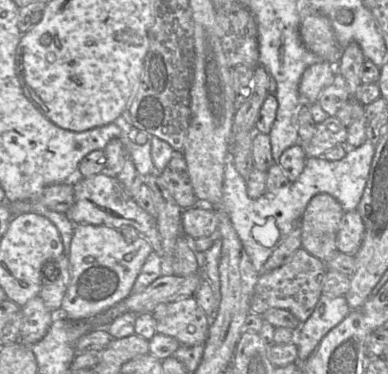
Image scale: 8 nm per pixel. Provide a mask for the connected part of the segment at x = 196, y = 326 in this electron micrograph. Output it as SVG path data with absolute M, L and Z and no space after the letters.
M194 296L160 303L151 315L156 333L171 336L186 347L205 344L211 318L203 312Z

